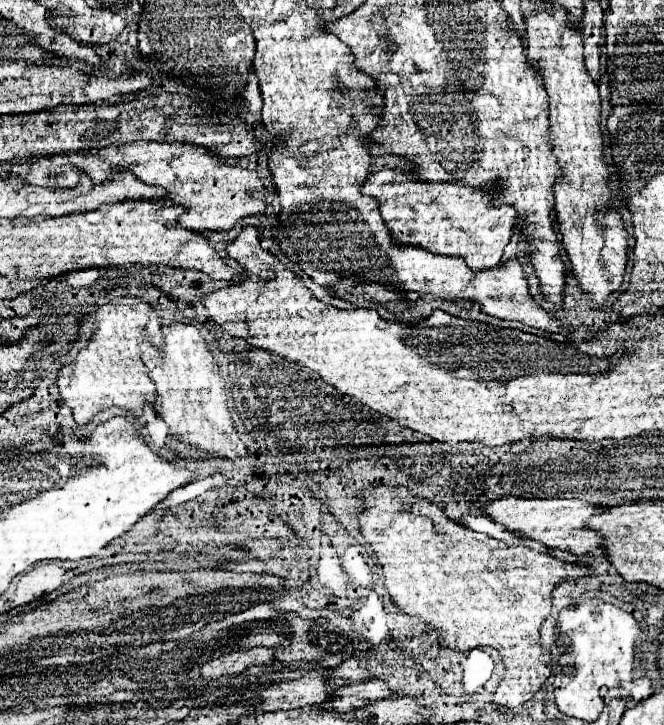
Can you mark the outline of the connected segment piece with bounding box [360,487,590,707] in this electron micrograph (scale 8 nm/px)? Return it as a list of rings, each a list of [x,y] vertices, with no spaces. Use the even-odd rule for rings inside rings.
[[[406,487],[368,489],[364,491],[364,507],[366,511],[360,517],[360,531],[384,567],[386,591],[392,595],[394,603],[404,613],[418,617],[420,623],[416,623],[414,635],[420,635],[422,641],[430,641],[430,653],[438,653],[438,659],[452,657],[452,651],[468,651],[480,641],[494,641],[496,649],[500,649],[500,645],[502,649],[518,649],[522,645],[524,649],[534,647],[526,651],[524,667],[512,671],[510,675],[506,673],[492,693],[492,701],[506,707],[518,707],[530,701],[550,675],[550,657],[542,652],[540,645],[540,625],[550,615],[552,607],[550,593],[556,583],[588,575],[590,571],[574,563],[558,561],[548,553],[530,551],[522,545],[508,547],[506,543],[494,541],[484,533],[476,533],[448,519],[446,513],[432,501],[414,497]]]

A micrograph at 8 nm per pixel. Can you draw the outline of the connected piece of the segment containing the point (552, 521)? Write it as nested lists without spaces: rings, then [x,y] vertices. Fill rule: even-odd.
[[[502,497],[484,507],[484,513],[494,521],[502,523],[506,529],[516,531],[528,539],[536,539],[552,549],[572,551],[576,555],[590,555],[590,549],[604,551],[604,541],[598,531],[586,529],[586,519],[604,513],[608,507],[592,505],[582,499],[522,499],[522,497]]]

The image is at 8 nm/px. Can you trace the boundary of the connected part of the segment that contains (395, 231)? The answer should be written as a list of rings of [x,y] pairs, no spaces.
[[[382,169],[372,173],[362,185],[362,193],[376,197],[382,219],[392,237],[402,245],[420,245],[434,253],[466,259],[472,269],[492,269],[500,263],[502,251],[514,233],[516,213],[512,205],[500,201],[502,187],[496,183],[486,189],[470,189],[458,183],[420,181],[414,171]]]

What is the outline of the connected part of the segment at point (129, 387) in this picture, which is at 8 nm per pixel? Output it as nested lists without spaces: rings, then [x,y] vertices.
[[[126,295],[126,297],[116,297],[112,299],[110,303],[102,305],[96,309],[94,313],[94,331],[90,335],[90,339],[86,341],[86,347],[76,355],[76,361],[70,363],[70,365],[64,365],[60,371],[58,371],[58,389],[60,389],[60,397],[64,399],[64,403],[72,409],[74,413],[74,421],[76,423],[86,423],[90,421],[98,411],[106,409],[106,407],[122,407],[124,411],[129,412],[136,418],[134,424],[140,431],[140,434],[144,437],[141,430],[149,424],[152,419],[150,406],[156,401],[156,383],[152,381],[150,373],[148,373],[148,367],[140,355],[140,349],[138,345],[142,341],[150,341],[154,345],[162,345],[162,333],[160,333],[160,317],[156,313],[156,309],[140,299],[140,297],[132,297],[132,295]]]

